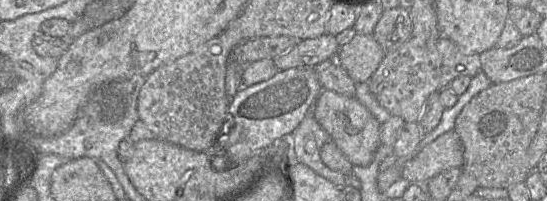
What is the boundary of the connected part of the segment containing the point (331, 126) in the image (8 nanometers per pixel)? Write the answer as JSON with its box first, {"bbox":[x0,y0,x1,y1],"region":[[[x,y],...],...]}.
{"bbox":[314,89,381,166],"region":[[[324,89],[314,104],[314,117],[354,166],[368,166],[372,162],[381,144],[381,124],[357,98]]]}

